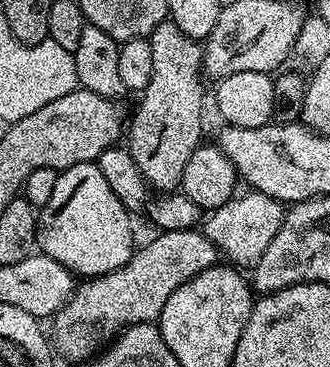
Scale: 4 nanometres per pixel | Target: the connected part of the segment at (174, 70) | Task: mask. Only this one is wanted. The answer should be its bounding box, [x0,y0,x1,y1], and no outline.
[126,19,204,193]

